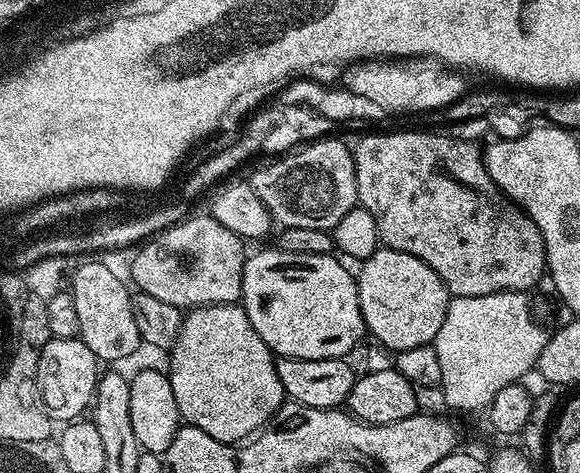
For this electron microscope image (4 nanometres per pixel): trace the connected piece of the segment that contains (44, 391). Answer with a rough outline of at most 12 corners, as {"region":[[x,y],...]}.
{"region":[[51,338],[36,383],[52,420],[92,406],[100,360],[80,338]]}

